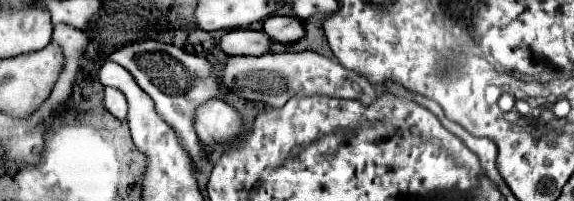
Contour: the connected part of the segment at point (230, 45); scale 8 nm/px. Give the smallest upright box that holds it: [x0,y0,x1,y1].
[221,30,273,56]

